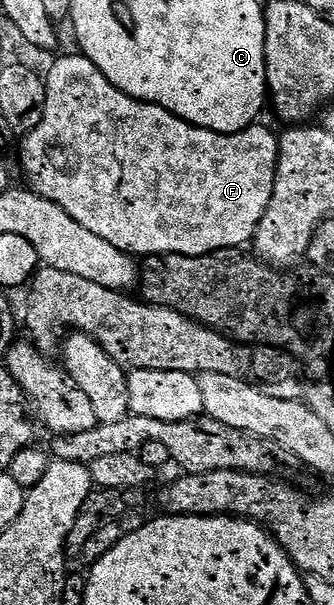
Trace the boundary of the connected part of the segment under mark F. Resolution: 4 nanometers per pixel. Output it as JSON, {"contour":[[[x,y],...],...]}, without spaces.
{"contour":[[[74,53],[75,55],[63,55],[59,60],[52,62],[45,71],[45,78],[47,81],[47,100],[45,101],[45,117],[41,117],[41,125],[37,125],[37,129],[26,132],[22,136],[23,148],[20,149],[19,155],[23,158],[23,171],[27,174],[30,190],[35,191],[39,195],[45,197],[61,205],[63,209],[75,221],[81,225],[85,225],[85,229],[89,229],[91,233],[97,233],[97,237],[104,238],[105,241],[109,241],[111,245],[117,245],[122,251],[126,251],[128,255],[132,257],[162,257],[164,255],[208,255],[214,251],[220,251],[226,247],[232,249],[242,248],[244,245],[250,244],[255,237],[255,231],[259,228],[259,222],[261,217],[265,217],[265,209],[269,209],[269,201],[273,197],[273,189],[275,188],[275,170],[277,169],[277,161],[279,160],[279,135],[276,132],[271,132],[267,127],[259,127],[260,125],[252,125],[246,127],[244,131],[238,131],[232,135],[226,135],[225,133],[217,133],[216,131],[210,131],[204,127],[198,127],[193,125],[189,121],[185,121],[181,117],[177,117],[169,109],[159,107],[155,103],[143,103],[140,99],[135,99],[132,95],[126,95],[121,89],[117,89],[117,85],[113,85],[109,81],[109,77],[105,77],[105,73],[101,73],[101,69],[97,69],[97,65],[93,65],[93,61],[89,61],[87,56],[82,53]]]}

